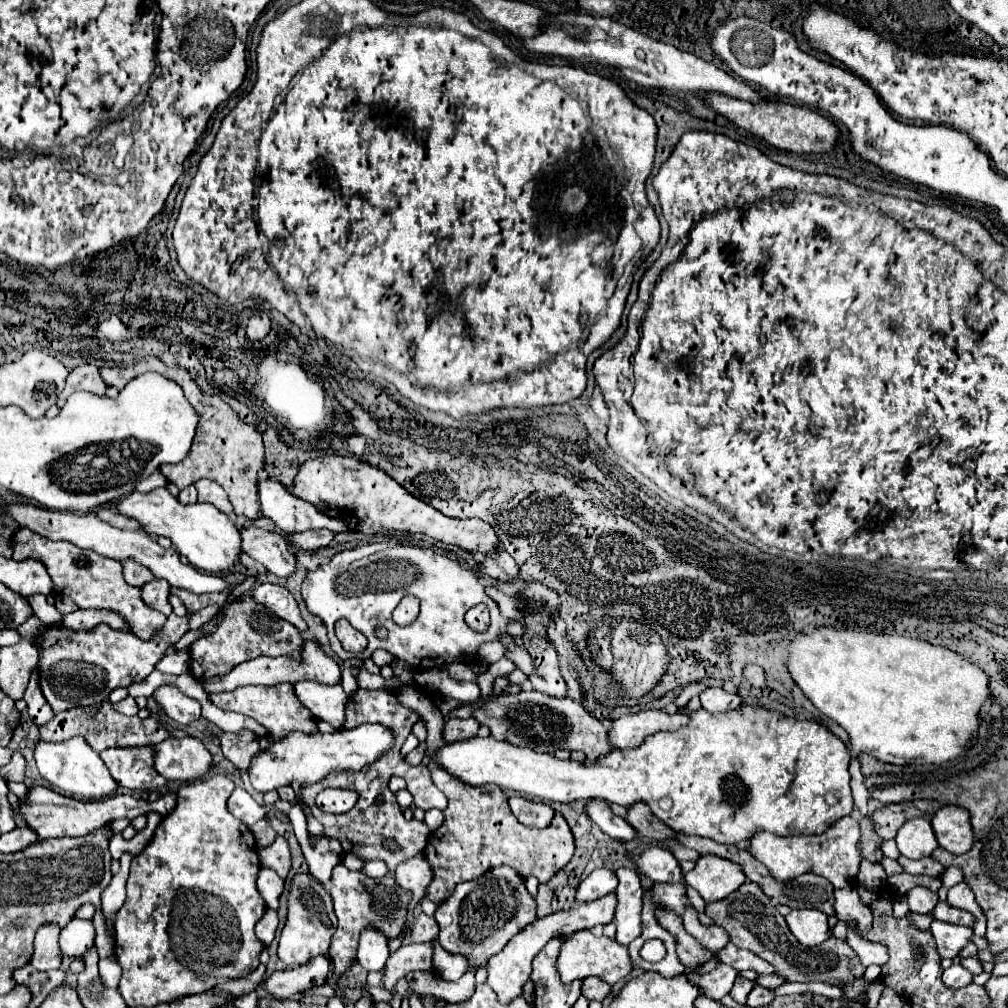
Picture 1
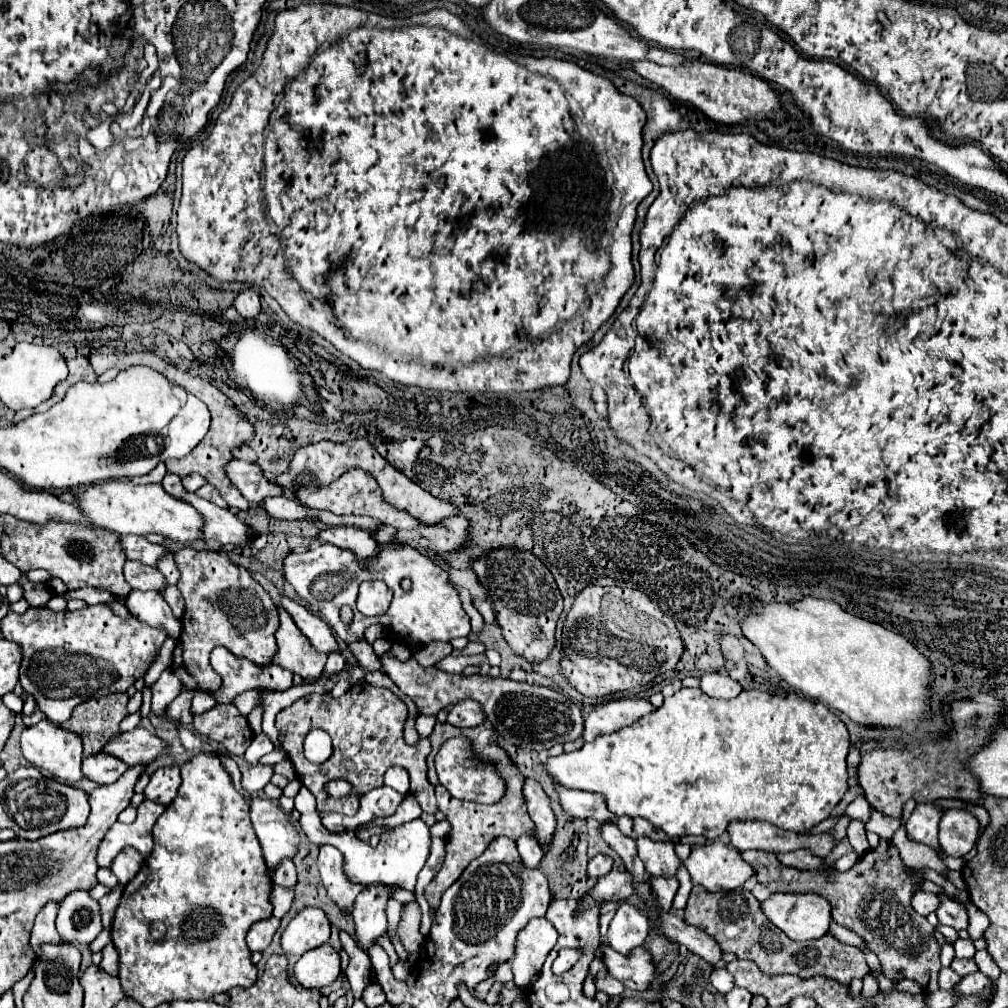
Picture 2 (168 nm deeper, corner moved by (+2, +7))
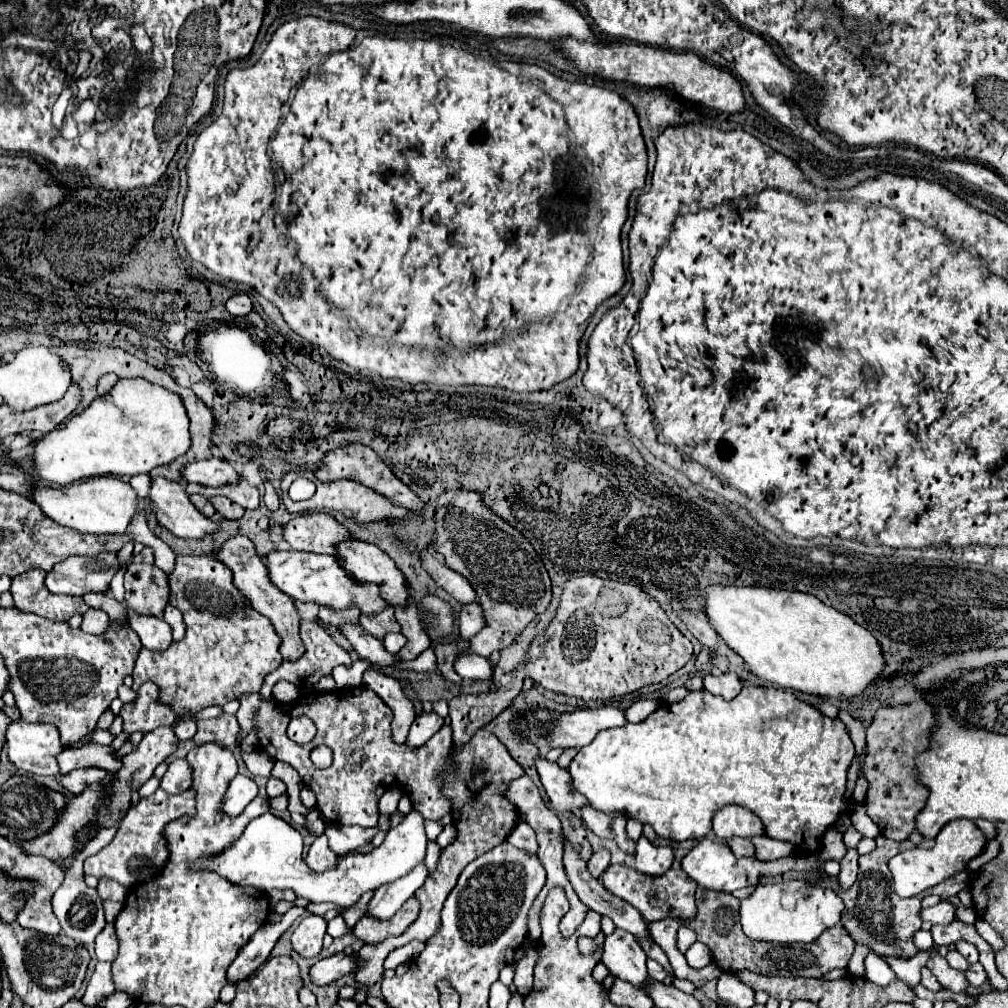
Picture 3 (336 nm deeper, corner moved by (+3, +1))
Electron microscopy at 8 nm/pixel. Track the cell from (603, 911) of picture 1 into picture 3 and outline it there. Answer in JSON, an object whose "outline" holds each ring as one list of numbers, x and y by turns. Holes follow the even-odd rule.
{"outline":[[610,865,604,871,604,875,600,877,600,881,610,893,614,893,616,897,624,899,626,903,630,903,632,907,642,911,646,921,658,921,658,919,664,919,664,917,676,917,676,919,684,921,684,919,694,917,696,883,682,871,670,869,666,875,650,877,650,875,644,875,644,873,640,873,632,867,626,867,626,865]]}

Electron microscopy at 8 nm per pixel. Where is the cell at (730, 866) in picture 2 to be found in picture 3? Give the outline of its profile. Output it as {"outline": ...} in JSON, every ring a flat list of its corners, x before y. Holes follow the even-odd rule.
{"outline":[[700,839,698,845,682,859,682,869,690,879,694,879,704,889,724,891,724,893,732,893,732,891,748,887,748,885,758,885,762,881,762,877,766,877,766,875,780,875,780,873,786,873,792,869,808,871,808,869,816,869,816,867,818,867,818,859,814,855,802,855,802,853,794,853,790,857,766,861,766,863,756,861,756,859,738,859,726,843,718,843,712,839]]}

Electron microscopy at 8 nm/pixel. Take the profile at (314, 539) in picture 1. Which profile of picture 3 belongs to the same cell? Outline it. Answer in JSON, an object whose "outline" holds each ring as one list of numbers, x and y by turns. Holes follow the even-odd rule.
{"outline":[[346,539,336,545,340,567,356,581,372,581,382,587,382,597,390,605,404,605,408,599,404,575,378,545]]}

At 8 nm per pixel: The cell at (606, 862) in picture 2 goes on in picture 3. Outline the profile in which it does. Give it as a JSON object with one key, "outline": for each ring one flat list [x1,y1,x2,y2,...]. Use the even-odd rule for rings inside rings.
{"outline":[[602,849,602,851,596,851,592,857,590,857,590,861,588,861,588,871,592,873,592,877,602,877,602,873,606,871,606,867,610,865,610,853,606,851,606,849]]}

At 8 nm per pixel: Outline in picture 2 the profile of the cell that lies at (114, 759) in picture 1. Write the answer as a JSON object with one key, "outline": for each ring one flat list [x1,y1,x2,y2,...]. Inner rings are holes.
{"outline":[[97,753,97,755,85,757,81,769,83,769,85,779,99,785,107,785,107,783,115,783,127,771,127,765,115,757]]}

